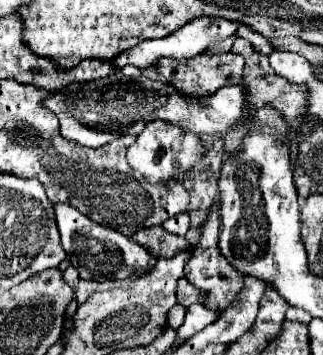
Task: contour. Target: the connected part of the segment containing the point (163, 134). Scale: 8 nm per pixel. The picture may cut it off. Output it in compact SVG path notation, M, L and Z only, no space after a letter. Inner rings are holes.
M150 121L144 125L134 145L128 147L128 163L136 171L140 171L144 177L148 177L148 181L152 183L158 183L168 177L182 181L184 175L190 171L190 167L196 161L200 161L202 151L204 147L202 147L200 137L186 131L182 125L172 125L168 121Z

